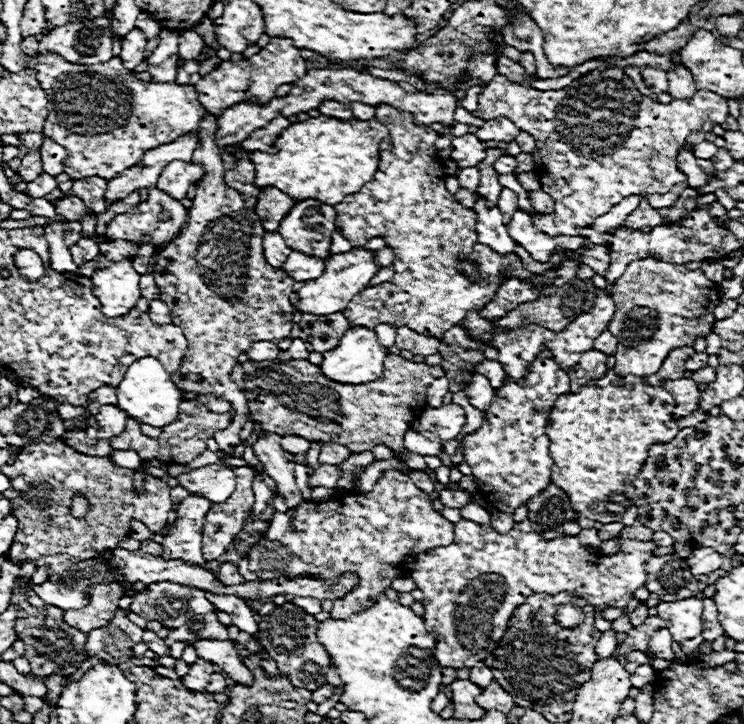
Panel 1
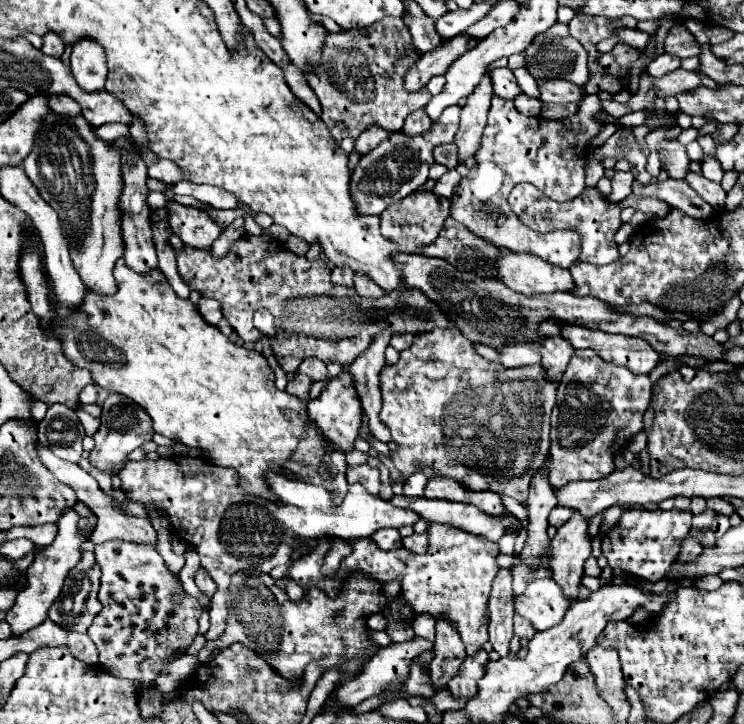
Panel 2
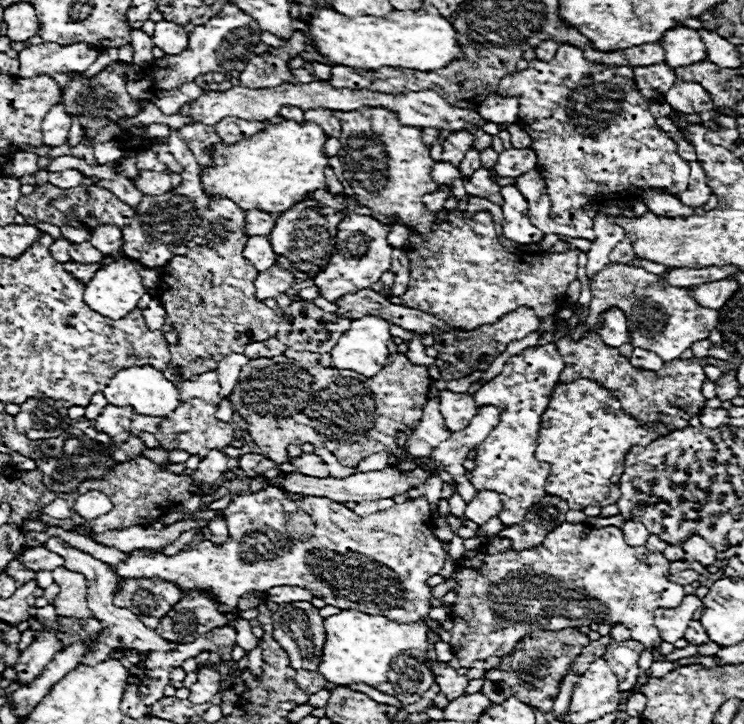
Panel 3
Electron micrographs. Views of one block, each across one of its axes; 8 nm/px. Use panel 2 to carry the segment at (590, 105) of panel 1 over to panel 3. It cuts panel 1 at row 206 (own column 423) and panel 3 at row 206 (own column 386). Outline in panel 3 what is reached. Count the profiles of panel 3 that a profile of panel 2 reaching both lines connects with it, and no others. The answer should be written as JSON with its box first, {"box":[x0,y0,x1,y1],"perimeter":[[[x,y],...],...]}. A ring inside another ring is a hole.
{"box":[496,44,690,216],"perimeter":[[[560,44],[550,62],[532,60],[526,70],[502,78],[496,92],[520,100],[520,126],[530,134],[532,148],[538,154],[538,170],[542,170],[540,176],[546,182],[552,214],[558,216],[564,210],[580,210],[584,204],[602,198],[616,200],[628,192],[628,186],[658,188],[666,190],[666,194],[682,194],[688,188],[690,164],[678,156],[678,146],[670,134],[656,126],[650,114],[650,102],[638,90],[630,66],[588,62],[576,46]]]}

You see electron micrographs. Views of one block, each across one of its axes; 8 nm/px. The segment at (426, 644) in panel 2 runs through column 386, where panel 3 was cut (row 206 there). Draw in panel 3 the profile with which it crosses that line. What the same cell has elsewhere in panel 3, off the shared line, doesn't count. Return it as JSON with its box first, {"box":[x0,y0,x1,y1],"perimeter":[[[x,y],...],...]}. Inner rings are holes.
{"box":[640,188,694,218],"perimeter":[[[648,188],[640,194],[642,202],[648,206],[650,212],[654,212],[656,216],[666,216],[666,218],[674,218],[674,216],[690,216],[694,214],[694,208],[684,206],[676,196],[666,194],[662,190],[654,190]]]}

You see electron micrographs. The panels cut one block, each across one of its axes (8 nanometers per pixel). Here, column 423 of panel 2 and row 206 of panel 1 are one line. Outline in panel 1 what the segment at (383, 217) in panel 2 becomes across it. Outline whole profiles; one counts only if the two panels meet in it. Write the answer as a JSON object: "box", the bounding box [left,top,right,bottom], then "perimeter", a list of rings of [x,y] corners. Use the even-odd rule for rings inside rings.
{"box":[154,114,294,426],"perimeter":[[[212,114],[202,118],[200,130],[202,138],[192,160],[204,166],[204,176],[196,182],[196,196],[186,230],[182,230],[182,238],[162,248],[154,266],[154,278],[160,290],[158,298],[172,310],[172,324],[178,326],[188,340],[186,356],[172,374],[172,382],[182,392],[214,394],[228,400],[234,412],[232,422],[244,426],[250,420],[248,402],[244,392],[232,382],[230,372],[236,366],[238,354],[246,352],[250,344],[258,340],[278,342],[290,336],[290,294],[294,280],[264,260],[262,238],[266,230],[256,210],[246,208],[242,196],[224,182],[220,148],[214,146],[216,122]],[[224,216],[230,218],[226,222],[228,226],[208,226]]]}

